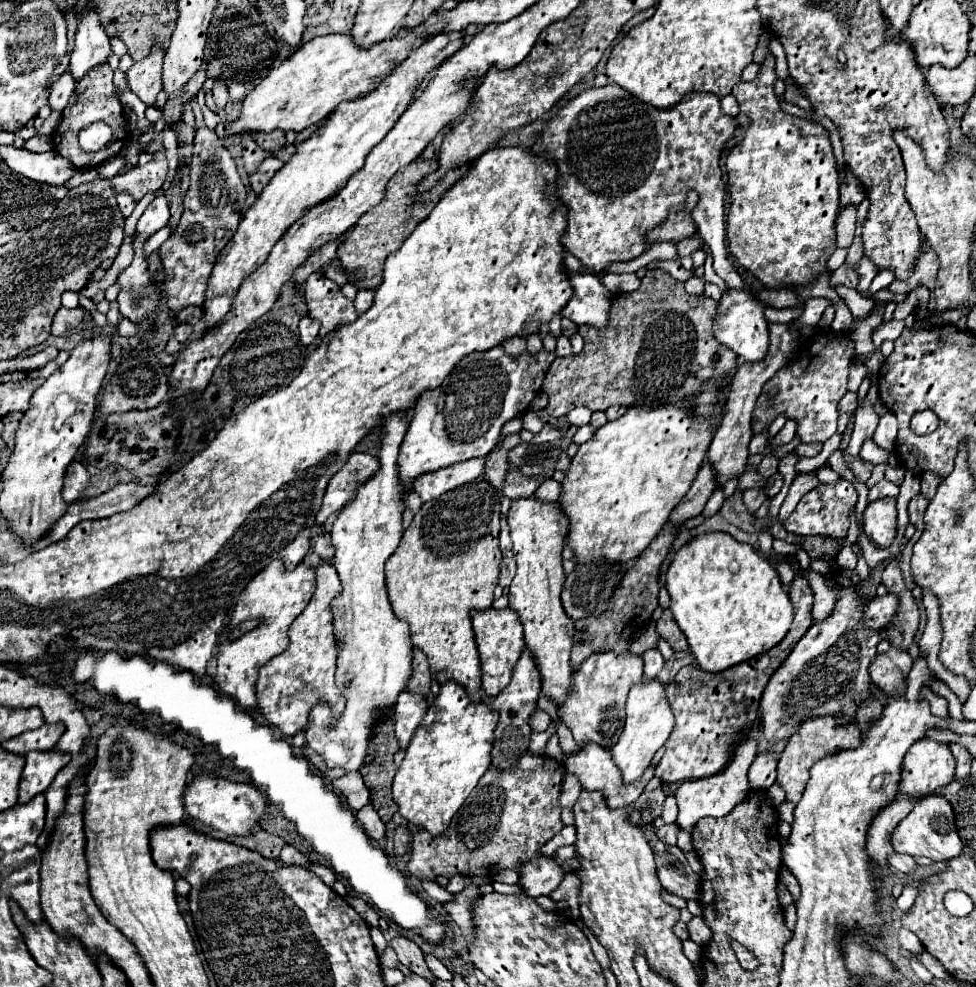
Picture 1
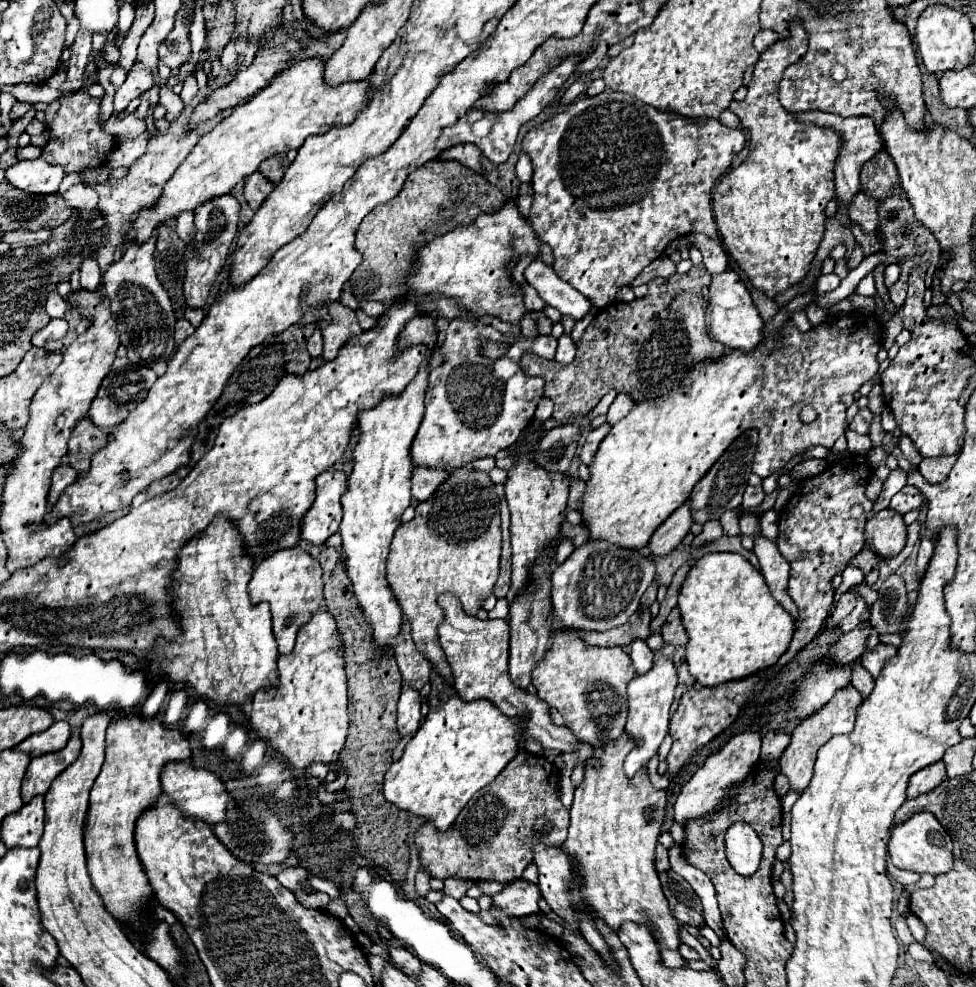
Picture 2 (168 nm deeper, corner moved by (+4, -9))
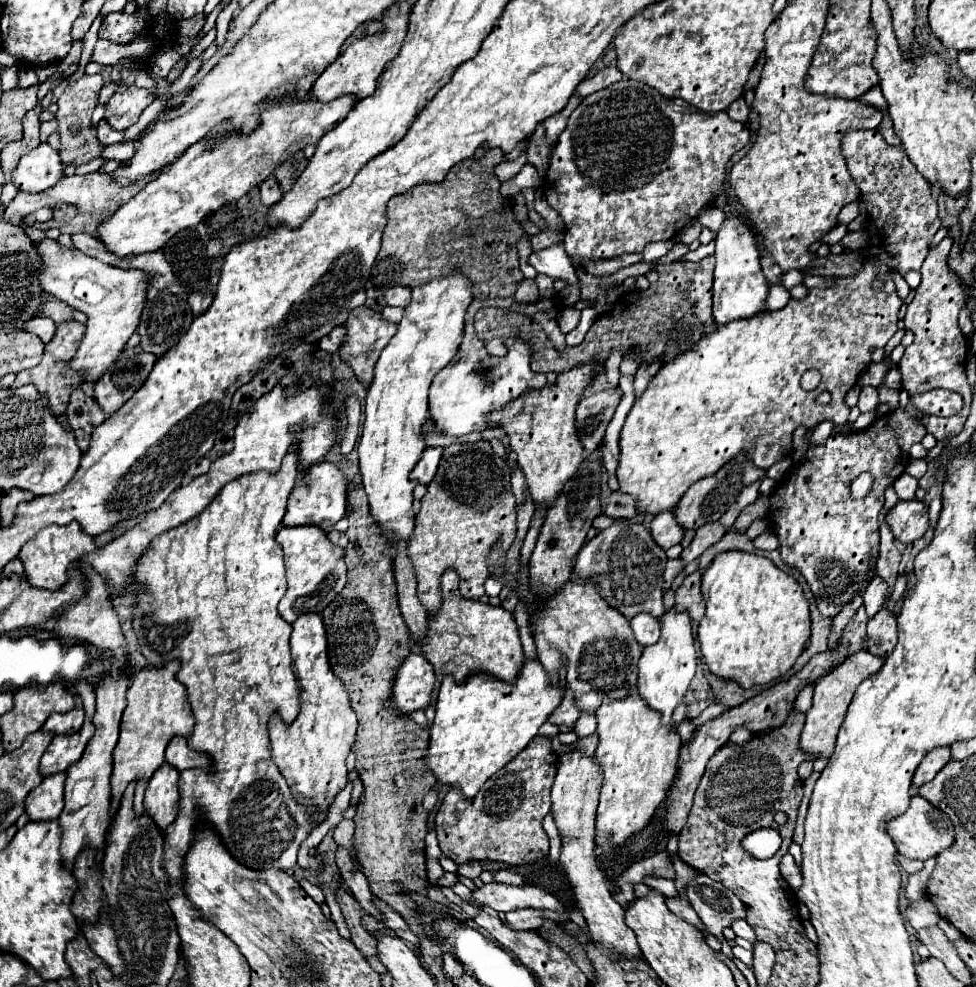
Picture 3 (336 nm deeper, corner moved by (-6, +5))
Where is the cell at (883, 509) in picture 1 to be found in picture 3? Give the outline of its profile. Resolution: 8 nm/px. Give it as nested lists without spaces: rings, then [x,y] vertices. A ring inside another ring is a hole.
[[[907,500],[899,502],[887,516],[893,536],[903,542],[911,544],[925,536],[929,530],[929,508],[925,502]]]

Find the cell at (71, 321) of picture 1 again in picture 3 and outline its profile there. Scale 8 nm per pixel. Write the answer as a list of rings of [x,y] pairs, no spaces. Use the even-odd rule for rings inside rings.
[[[31,318],[27,324],[23,324],[23,330],[39,336],[41,342],[47,344],[55,334],[55,322],[51,318]]]

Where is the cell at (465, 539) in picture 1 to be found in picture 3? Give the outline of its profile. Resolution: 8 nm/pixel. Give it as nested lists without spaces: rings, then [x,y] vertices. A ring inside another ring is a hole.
[[[487,440],[475,444],[453,442],[443,450],[435,480],[421,498],[421,512],[415,516],[415,530],[409,538],[409,558],[417,574],[417,594],[421,604],[435,612],[441,606],[439,582],[447,568],[459,572],[462,596],[478,600],[485,594],[483,584],[489,578],[487,554],[491,546],[503,542],[503,552],[515,540],[517,500],[509,484],[511,468],[499,458]]]

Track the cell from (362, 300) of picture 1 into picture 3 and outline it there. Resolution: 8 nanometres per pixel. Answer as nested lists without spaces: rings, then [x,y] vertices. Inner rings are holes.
[[[389,288],[385,290],[385,300],[389,306],[405,308],[411,302],[411,288]]]

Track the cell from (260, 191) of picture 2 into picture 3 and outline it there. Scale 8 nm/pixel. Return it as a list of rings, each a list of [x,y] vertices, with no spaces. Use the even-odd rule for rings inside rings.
[[[271,176],[265,184],[261,184],[259,190],[261,190],[261,202],[263,202],[267,208],[275,206],[275,204],[283,198],[283,190],[281,190],[279,184],[273,180],[273,176]]]

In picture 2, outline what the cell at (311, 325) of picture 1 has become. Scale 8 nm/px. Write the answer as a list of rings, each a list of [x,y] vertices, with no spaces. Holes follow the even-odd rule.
[[[317,328],[313,336],[307,338],[307,352],[311,354],[311,358],[317,358],[321,356],[321,350],[323,350],[323,336],[321,336],[321,330]]]

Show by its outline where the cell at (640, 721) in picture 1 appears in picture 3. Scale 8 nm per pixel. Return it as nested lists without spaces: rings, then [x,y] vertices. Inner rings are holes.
[[[675,608],[667,610],[661,618],[661,638],[643,648],[643,654],[639,658],[639,682],[637,688],[643,696],[643,700],[649,704],[649,708],[659,710],[663,714],[661,722],[669,724],[671,714],[675,706],[683,700],[689,682],[697,668],[697,652],[693,646],[693,632],[691,632],[691,618],[687,612],[677,612]]]

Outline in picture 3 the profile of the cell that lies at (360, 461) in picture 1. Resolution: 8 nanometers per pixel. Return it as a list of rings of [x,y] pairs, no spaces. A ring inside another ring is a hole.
[[[317,462],[317,464],[313,464],[301,476],[301,480],[295,484],[295,490],[291,492],[283,524],[285,526],[315,524],[315,526],[331,532],[333,524],[339,522],[345,516],[347,490],[349,490],[349,482],[343,478],[343,472],[335,464],[329,464],[329,462]]]

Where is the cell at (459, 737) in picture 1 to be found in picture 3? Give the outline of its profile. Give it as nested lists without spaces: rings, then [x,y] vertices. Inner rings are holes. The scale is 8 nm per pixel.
[[[525,658],[515,684],[481,672],[467,676],[463,684],[445,676],[435,704],[427,758],[423,758],[437,776],[437,782],[457,786],[467,798],[473,798],[487,778],[535,738],[547,716],[561,704],[565,696],[565,674],[567,670],[559,670],[559,686],[553,686],[541,662],[537,658]]]

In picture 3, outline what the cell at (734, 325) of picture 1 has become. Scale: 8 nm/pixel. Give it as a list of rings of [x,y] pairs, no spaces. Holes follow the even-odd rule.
[[[727,214],[717,238],[715,238],[715,284],[713,284],[713,320],[717,326],[723,326],[731,320],[751,318],[765,310],[767,298],[767,280],[761,272],[757,240],[751,226],[741,214]]]

